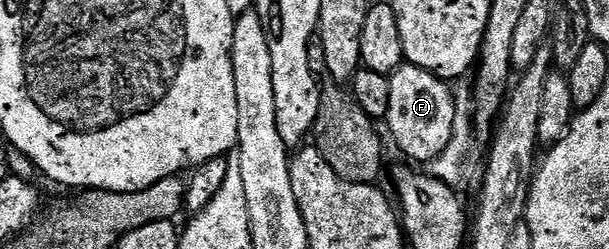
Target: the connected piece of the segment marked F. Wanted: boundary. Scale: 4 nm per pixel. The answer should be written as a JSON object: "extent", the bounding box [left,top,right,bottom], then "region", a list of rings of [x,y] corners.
{"extent":[383,62,454,157],"region":[[[397,62],[392,65],[388,69],[387,75],[384,77],[383,88],[385,88],[385,124],[383,120],[383,128],[387,133],[388,139],[390,141],[393,140],[398,144],[399,147],[402,148],[405,152],[410,152],[413,156],[428,156],[432,157],[434,154],[441,152],[441,150],[446,145],[446,141],[450,137],[450,128],[453,124],[453,113],[454,113],[454,105],[451,103],[450,93],[445,93],[446,85],[443,83],[442,79],[437,77],[434,72],[429,72],[426,69],[420,69],[419,66],[415,66],[408,62]]]}

